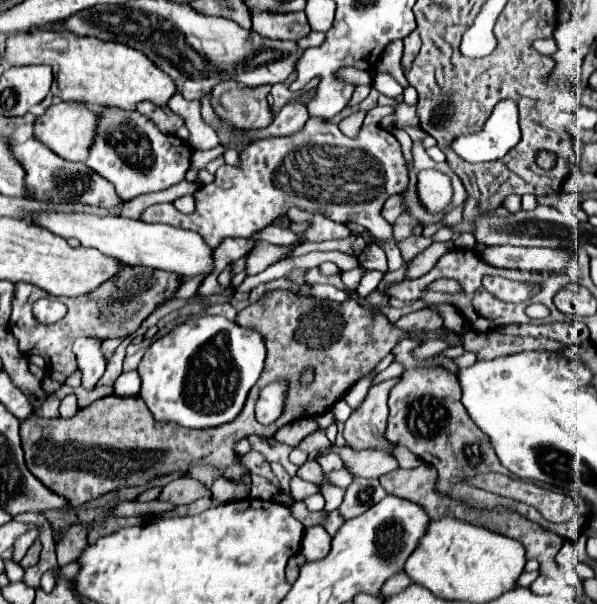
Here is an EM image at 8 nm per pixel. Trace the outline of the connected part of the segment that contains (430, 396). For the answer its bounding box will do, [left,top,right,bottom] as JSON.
[384,366,574,538]

